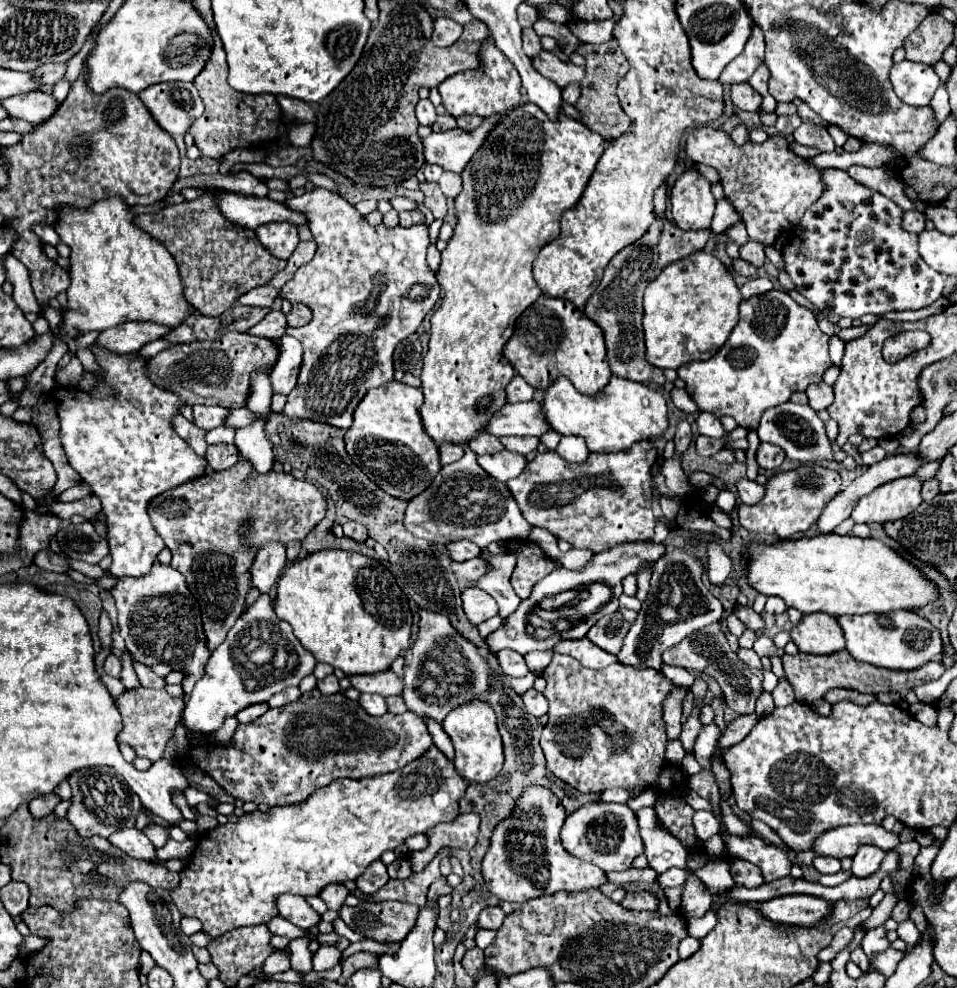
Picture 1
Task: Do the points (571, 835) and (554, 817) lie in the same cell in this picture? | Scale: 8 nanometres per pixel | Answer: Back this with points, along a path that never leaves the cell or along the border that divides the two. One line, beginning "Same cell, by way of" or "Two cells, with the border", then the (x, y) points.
Two cells, with the border (567, 815), (561, 829), (562, 846), (566, 849), (566, 852), (584, 862), (595, 864), (606, 873)

